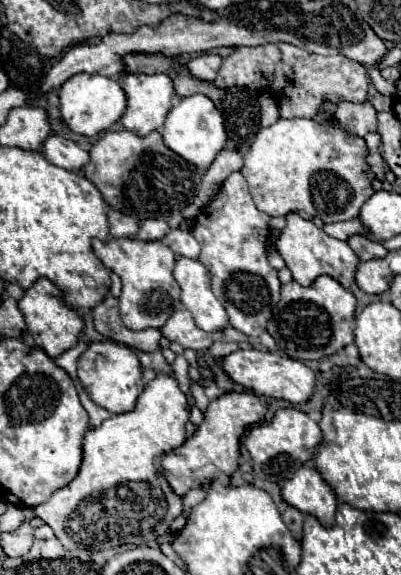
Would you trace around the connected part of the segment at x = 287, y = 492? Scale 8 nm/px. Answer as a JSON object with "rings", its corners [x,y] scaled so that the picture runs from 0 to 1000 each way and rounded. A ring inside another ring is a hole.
{"rings":[[[758,807],[748,817],[738,817],[738,824],[723,835],[713,835],[703,849],[703,866],[723,880],[788,897],[803,915],[838,911],[833,897],[843,866],[823,842],[798,828],[788,810]]]}

